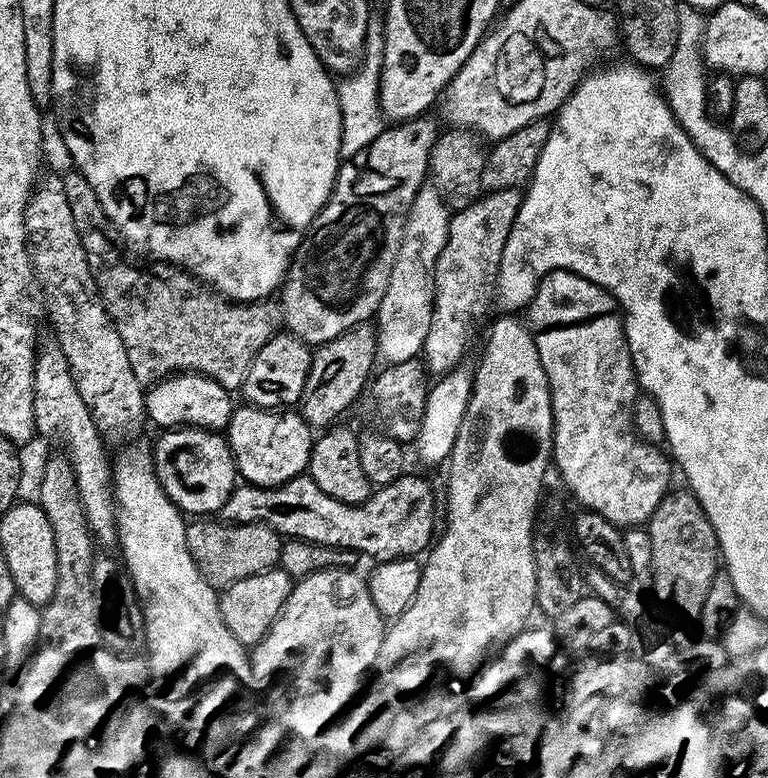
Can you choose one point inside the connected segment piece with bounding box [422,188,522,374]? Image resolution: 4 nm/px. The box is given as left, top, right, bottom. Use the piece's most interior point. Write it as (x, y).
(468, 267)

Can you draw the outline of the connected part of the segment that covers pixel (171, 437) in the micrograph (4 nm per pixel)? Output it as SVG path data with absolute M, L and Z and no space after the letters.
M170 428L159 433L156 448L151 449L152 464L156 468L156 477L162 490L176 503L181 513L193 512L193 517L204 518L212 512L219 513L220 508L230 498L238 483L236 460L227 439L219 432L208 432L205 428Z

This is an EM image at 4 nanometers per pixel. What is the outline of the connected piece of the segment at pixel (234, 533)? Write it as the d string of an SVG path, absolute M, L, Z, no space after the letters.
M194 520L187 528L187 549L208 585L217 590L228 588L236 580L277 567L283 539L272 527L262 523L229 525L214 520Z

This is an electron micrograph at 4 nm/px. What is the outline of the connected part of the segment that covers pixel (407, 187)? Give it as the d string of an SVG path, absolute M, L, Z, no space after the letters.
M428 114L415 116L412 120L401 120L385 127L366 150L347 157L336 172L332 193L318 217L320 225L311 233L307 245L308 257L300 269L297 267L287 277L282 288L284 328L302 338L309 346L330 342L356 324L371 321L379 312L398 258L398 250L402 246L402 234L410 206L430 176L428 159L438 135L437 121L432 121L430 117Z

